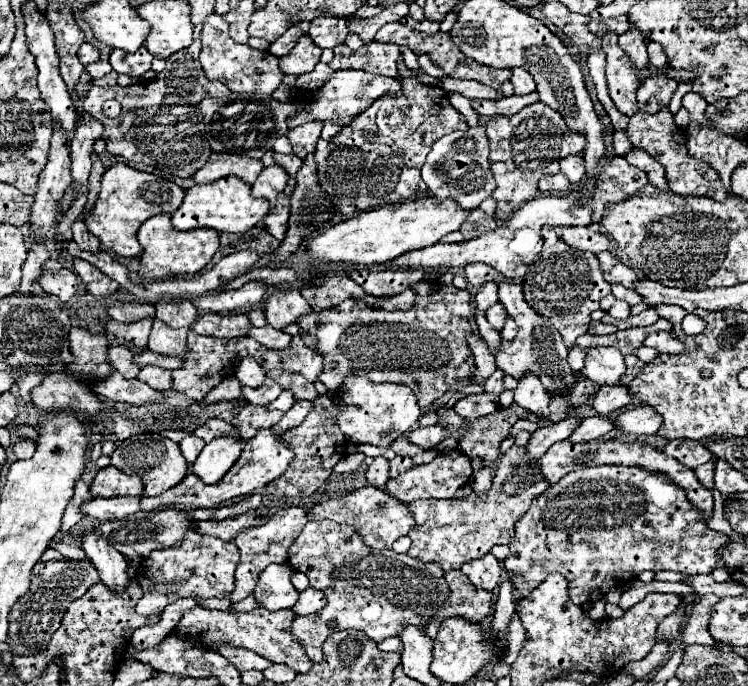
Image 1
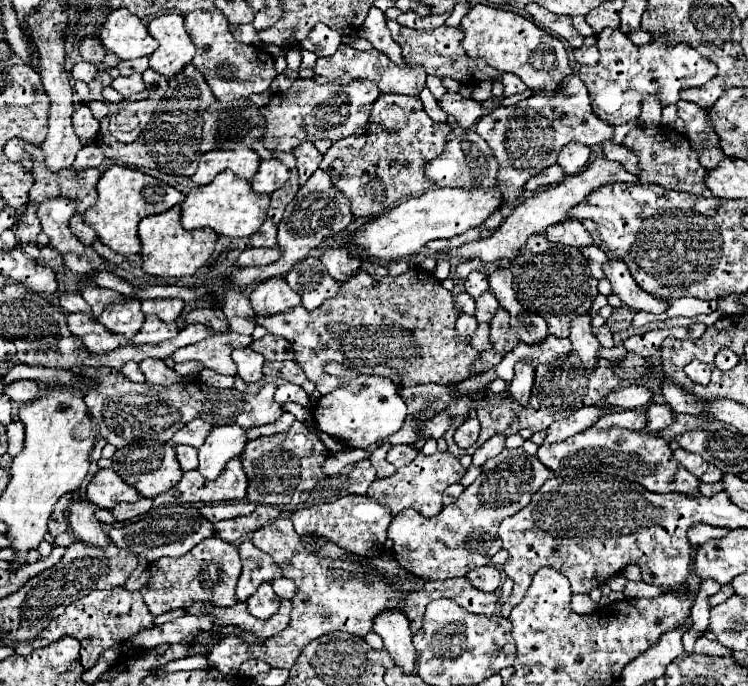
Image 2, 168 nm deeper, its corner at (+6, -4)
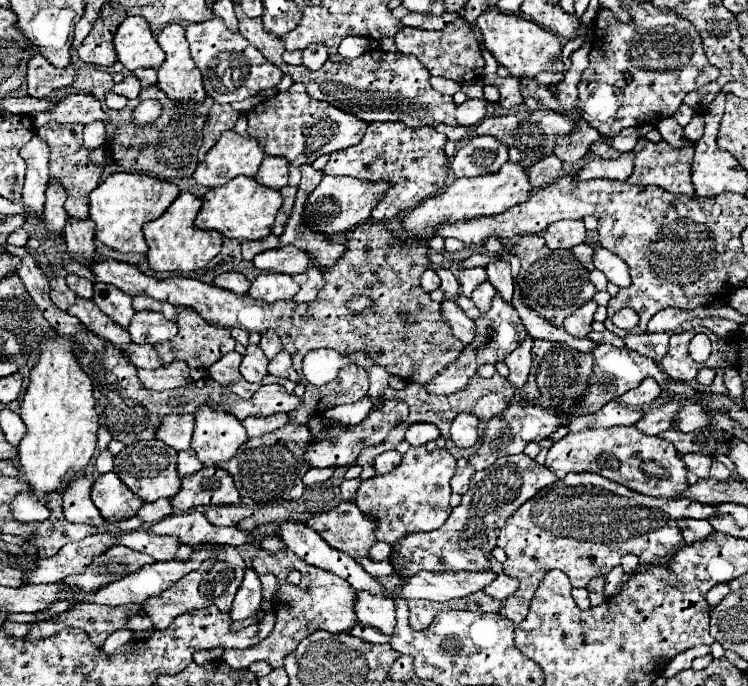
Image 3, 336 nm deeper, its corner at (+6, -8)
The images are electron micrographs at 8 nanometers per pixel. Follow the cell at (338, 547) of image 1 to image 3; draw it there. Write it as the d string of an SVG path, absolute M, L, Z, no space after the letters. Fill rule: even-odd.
M257 548L257 556L253 558L251 566L259 572L259 574L275 574L279 578L279 594L275 596L275 616L277 616L277 622L275 622L275 628L273 632L257 646L253 648L247 648L247 650L225 650L221 660L225 660L231 668L235 670L241 670L241 668L249 668L249 664L253 662L269 662L271 668L281 668L283 666L283 658L293 652L293 648L297 648L297 644L317 632L317 630L325 630L325 632L331 632L331 634L339 634L339 632L349 632L353 628L353 624L357 624L357 614L353 612L353 604L355 604L355 598L357 598L357 590L347 584L343 578L331 574L331 572L325 572L325 570L319 570L317 566L309 566L305 560L301 560L299 556L295 556L291 550L281 550L277 554L271 554L271 552L265 552L263 548ZM291 570L297 570L301 572L301 582L295 586L295 584L289 584L285 578Z

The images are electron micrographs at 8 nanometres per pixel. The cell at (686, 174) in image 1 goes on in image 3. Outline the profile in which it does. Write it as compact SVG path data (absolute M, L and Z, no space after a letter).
M647 138L637 140L637 148L633 148L635 154L635 170L629 178L631 184L647 186L655 184L667 192L673 194L695 194L695 188L691 184L691 158L693 158L693 144L685 142L681 148L669 146L665 140L661 142L651 142Z

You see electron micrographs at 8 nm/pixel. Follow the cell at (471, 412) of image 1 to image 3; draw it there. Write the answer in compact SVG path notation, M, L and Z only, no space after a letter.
M413 424L405 434L405 440L411 446L425 446L427 442L433 442L437 438L439 438L439 430L435 424Z

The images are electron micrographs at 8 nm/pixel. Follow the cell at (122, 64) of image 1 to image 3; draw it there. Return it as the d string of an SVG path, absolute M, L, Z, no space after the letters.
M137 68L137 72L133 72L143 86L153 86L157 82L157 70L155 68Z

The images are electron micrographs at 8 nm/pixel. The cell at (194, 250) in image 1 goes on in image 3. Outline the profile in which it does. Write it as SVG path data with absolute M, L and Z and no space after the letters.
M181 192L179 198L167 208L167 212L161 218L151 220L143 226L145 240L149 246L147 260L153 272L193 272L203 268L209 260L213 260L219 254L223 236L215 230L199 230L193 226L199 208L201 208L201 198L189 192Z

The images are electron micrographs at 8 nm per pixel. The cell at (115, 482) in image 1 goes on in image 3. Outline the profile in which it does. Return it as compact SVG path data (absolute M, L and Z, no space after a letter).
M115 472L101 474L95 480L91 498L93 498L93 504L99 508L101 516L113 522L135 516L135 512L143 506L143 500L139 496L133 496L133 492L129 492L129 488L121 484Z

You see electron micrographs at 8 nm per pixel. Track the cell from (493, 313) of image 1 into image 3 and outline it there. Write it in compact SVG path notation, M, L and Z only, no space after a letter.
M483 282L481 286L477 286L477 290L471 294L471 300L475 302L475 306L481 310L481 314L485 314L489 310L489 304L495 296L495 288L489 284L489 282Z

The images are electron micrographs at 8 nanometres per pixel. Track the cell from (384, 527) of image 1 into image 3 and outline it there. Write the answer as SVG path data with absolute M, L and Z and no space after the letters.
M341 502L329 512L315 514L305 524L323 536L329 546L353 558L367 556L369 548L377 542L377 520L365 516L355 502Z

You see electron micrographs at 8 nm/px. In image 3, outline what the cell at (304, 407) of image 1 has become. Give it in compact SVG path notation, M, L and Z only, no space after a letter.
M285 412L275 414L275 416L267 416L267 418L257 418L257 416L249 416L243 426L249 434L249 438L257 438L263 436L265 432L273 432L277 428L283 428L289 422L289 416Z

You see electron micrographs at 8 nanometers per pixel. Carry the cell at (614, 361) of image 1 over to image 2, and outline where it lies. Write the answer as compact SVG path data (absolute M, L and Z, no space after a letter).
M591 314L585 316L575 316L571 322L571 334L569 340L573 344L573 350L579 354L579 358L585 362L587 368L595 368L597 362L597 350L599 342L595 340L591 332Z

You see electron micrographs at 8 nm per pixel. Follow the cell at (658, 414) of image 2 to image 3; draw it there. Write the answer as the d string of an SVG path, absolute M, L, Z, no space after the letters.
M685 404L673 418L673 428L681 432L693 432L697 428L707 426L709 420L711 418L705 414L705 410L699 404Z

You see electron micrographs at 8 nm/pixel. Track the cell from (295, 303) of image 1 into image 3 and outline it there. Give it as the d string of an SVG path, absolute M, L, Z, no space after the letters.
M259 274L249 288L249 296L265 302L291 300L299 292L299 284L285 274Z

